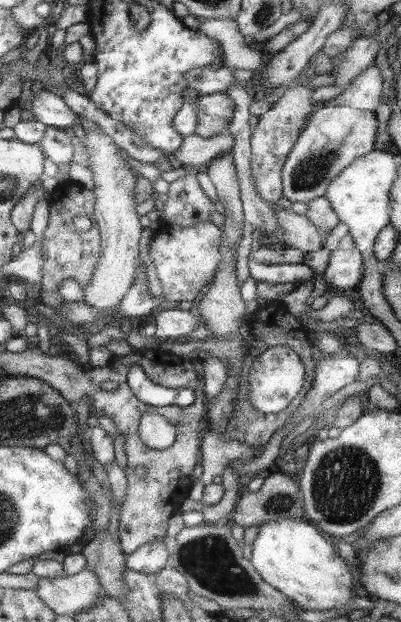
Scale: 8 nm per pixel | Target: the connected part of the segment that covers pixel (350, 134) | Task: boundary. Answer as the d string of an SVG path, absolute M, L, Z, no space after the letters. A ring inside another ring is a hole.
M317 105L308 115L305 129L299 134L282 167L282 203L307 203L324 196L330 183L353 160L371 152L377 134L373 110L357 110L348 106Z

